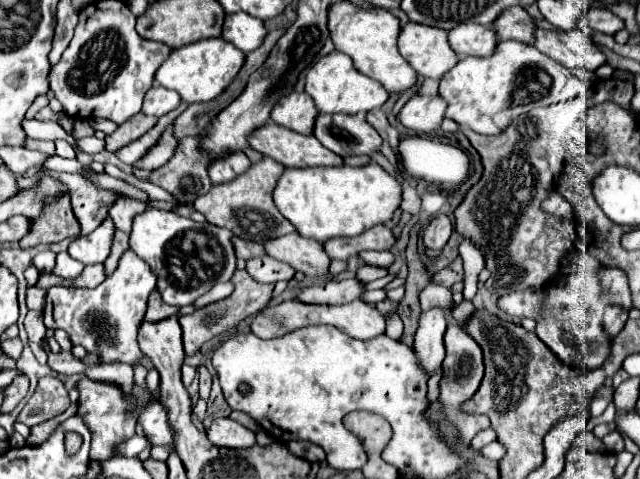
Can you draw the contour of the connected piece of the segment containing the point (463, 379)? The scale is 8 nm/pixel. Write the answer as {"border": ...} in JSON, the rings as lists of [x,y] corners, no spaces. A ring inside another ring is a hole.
{"border":[[[450,324],[444,336],[446,342],[446,358],[442,362],[444,368],[444,378],[440,382],[440,400],[444,402],[444,414],[446,418],[458,426],[462,442],[470,442],[480,430],[490,426],[490,420],[486,416],[478,416],[478,414],[468,414],[462,410],[462,404],[466,400],[470,400],[474,396],[474,392],[480,386],[480,380],[484,376],[484,364],[482,364],[482,350],[480,346],[472,340],[472,336],[468,336],[460,326]]]}

